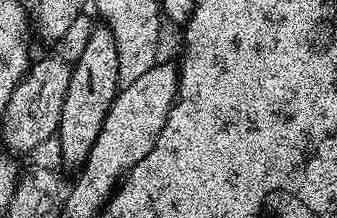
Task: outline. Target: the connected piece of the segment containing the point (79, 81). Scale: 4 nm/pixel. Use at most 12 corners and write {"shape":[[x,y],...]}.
{"shape":[[95,25],[75,61],[57,144],[86,163],[120,89],[117,41]]}

